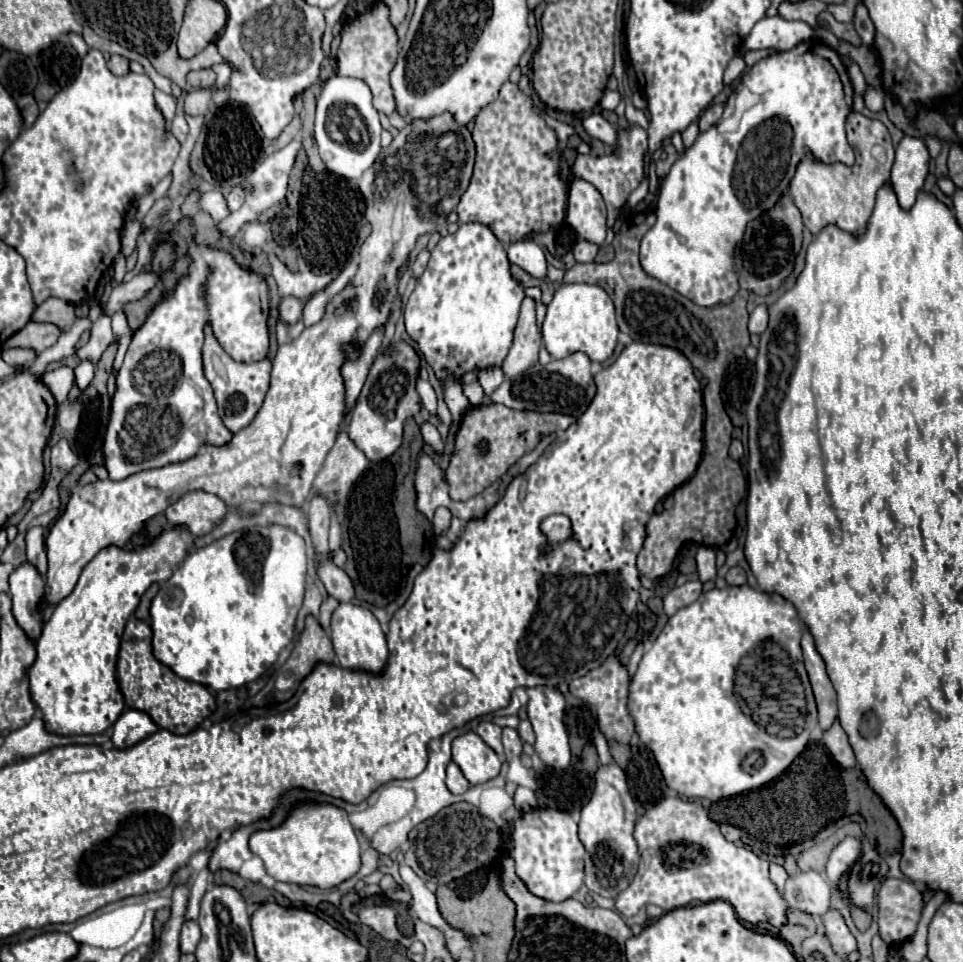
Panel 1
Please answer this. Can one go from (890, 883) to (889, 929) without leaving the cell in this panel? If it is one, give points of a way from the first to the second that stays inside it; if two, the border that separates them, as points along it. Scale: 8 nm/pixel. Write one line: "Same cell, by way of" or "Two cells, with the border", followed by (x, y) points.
Same cell, by way of (891, 907)

